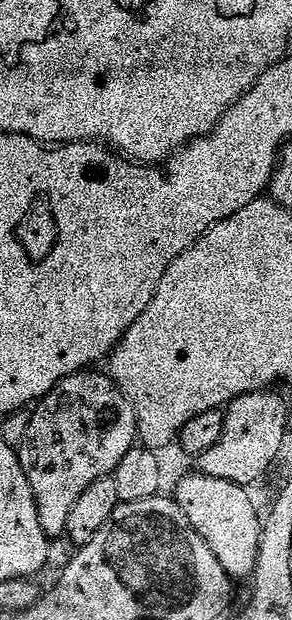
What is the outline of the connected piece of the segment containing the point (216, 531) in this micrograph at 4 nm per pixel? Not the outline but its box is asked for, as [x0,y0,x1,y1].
[172,472,263,579]

